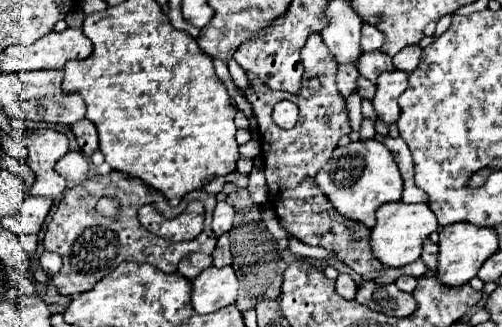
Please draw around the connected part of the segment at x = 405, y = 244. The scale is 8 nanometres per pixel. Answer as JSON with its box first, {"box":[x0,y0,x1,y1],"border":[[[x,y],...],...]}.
{"box":[370,201,438,267],"border":[[[402,201],[384,203],[376,211],[376,227],[370,229],[372,253],[380,263],[384,263],[388,267],[408,265],[416,259],[420,259],[424,241],[436,229],[438,229],[438,221],[436,221],[436,215],[432,215],[432,209],[428,205],[424,205],[424,203],[408,205],[408,203],[402,203]]]}

